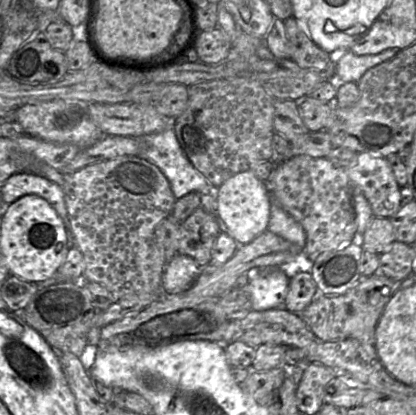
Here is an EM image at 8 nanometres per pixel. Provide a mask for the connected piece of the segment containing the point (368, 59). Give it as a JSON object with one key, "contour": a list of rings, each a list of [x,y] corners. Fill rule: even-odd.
{"contour":[[[389,48],[378,54],[357,55],[351,51],[340,53],[336,62],[336,81],[338,83],[355,82],[372,67],[393,58],[400,49]]]}

